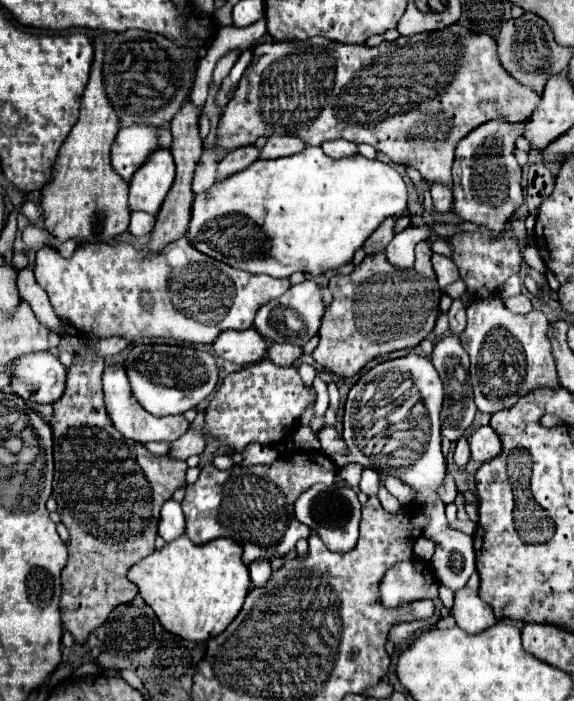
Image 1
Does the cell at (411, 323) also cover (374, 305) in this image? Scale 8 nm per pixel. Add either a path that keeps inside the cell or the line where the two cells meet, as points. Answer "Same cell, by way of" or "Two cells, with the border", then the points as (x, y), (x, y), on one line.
Same cell, by way of (396, 309)

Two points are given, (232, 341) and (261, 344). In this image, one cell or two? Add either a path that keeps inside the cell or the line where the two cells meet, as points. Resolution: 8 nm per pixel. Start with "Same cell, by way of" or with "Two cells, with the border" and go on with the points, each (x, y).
Same cell, by way of (247, 345)

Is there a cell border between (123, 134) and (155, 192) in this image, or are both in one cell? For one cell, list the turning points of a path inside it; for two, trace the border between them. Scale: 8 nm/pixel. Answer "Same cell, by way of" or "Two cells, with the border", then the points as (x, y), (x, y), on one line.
Two cells, with the border (129, 182), (132, 176), (146, 163), (146, 160), (151, 159), (152, 154), (161, 147)

